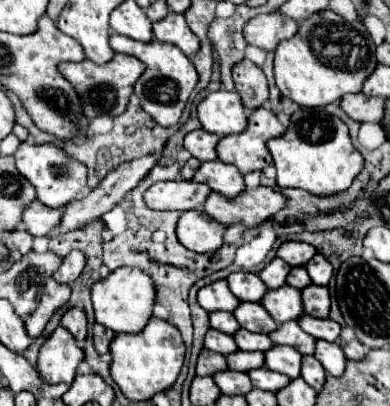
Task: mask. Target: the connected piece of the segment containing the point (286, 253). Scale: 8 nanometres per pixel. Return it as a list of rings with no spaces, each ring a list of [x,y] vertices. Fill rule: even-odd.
[[[284,241],[278,247],[278,257],[284,259],[292,267],[306,265],[314,257],[314,253],[316,253],[316,249],[308,243],[302,243],[302,241]]]

